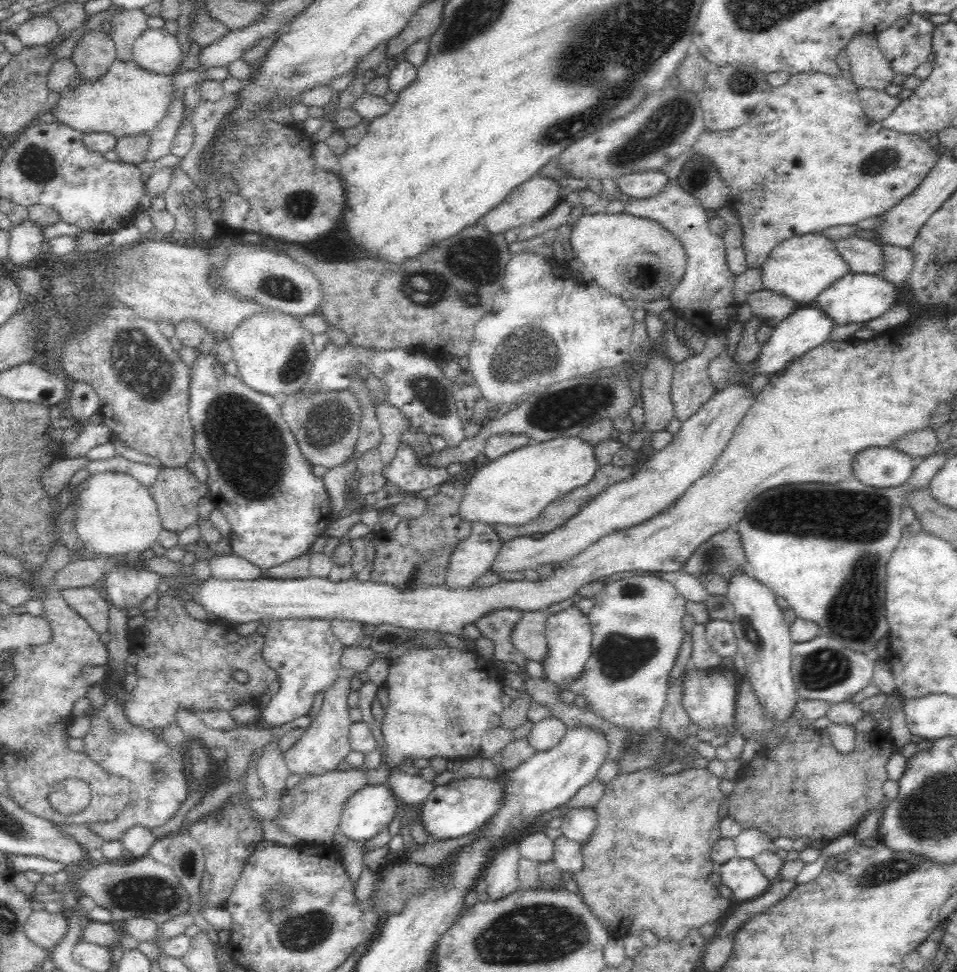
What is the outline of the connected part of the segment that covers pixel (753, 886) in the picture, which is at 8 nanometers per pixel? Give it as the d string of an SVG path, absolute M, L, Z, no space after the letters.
M738 856L731 858L728 862L717 866L721 875L721 884L725 884L732 890L732 897L737 901L750 901L763 894L770 886L768 880L756 863L749 858Z

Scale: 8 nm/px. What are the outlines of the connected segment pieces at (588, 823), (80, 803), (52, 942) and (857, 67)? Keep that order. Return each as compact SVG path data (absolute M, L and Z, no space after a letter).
M571 808L562 813L560 830L566 837L582 844L590 838L597 823L594 808Z
M66 778L52 786L48 801L56 811L65 815L82 812L90 802L89 784L78 778Z
M44 909L32 911L24 925L28 940L40 948L51 950L67 933L66 913L50 914Z
M873 33L855 34L845 51L849 59L847 75L857 87L884 91L896 75L886 62Z

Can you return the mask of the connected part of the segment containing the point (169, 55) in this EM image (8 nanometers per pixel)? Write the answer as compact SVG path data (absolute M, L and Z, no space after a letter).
M146 29L134 41L133 61L156 74L170 74L181 64L182 50L176 36L163 29Z

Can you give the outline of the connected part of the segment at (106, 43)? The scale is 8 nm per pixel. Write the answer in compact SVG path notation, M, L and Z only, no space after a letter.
M104 31L84 32L71 54L79 76L94 82L108 72L116 58L115 44Z

